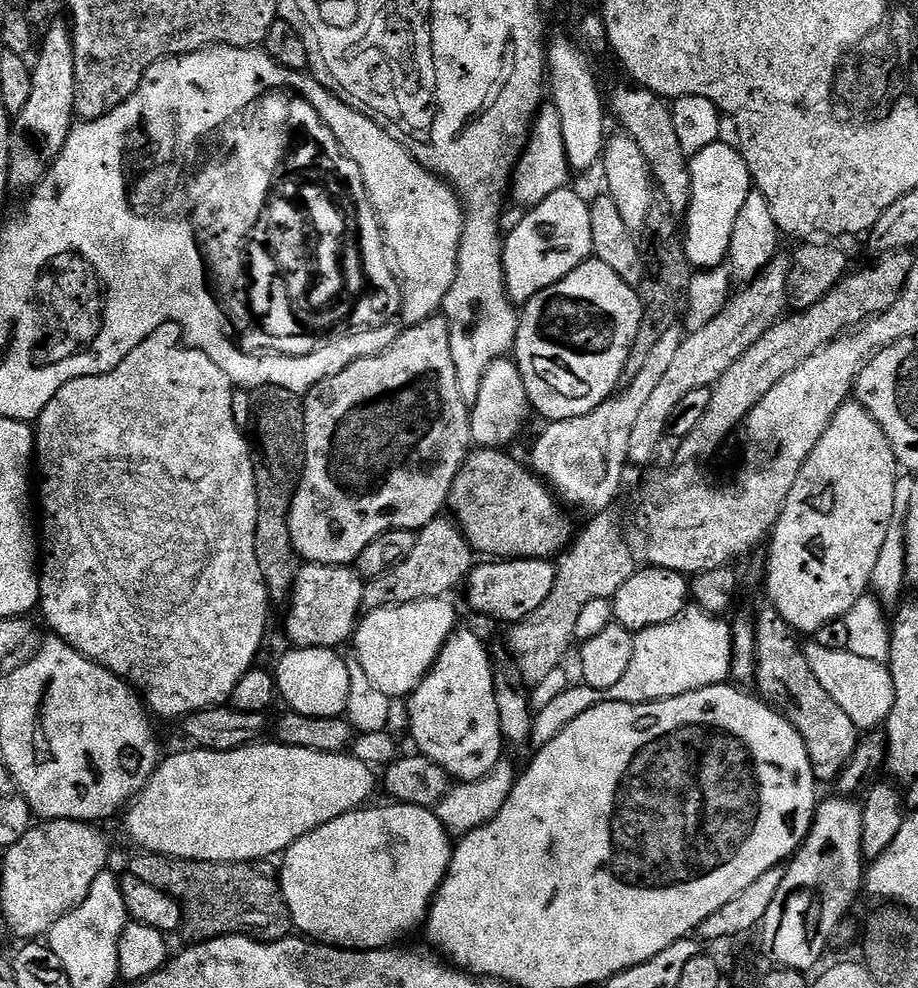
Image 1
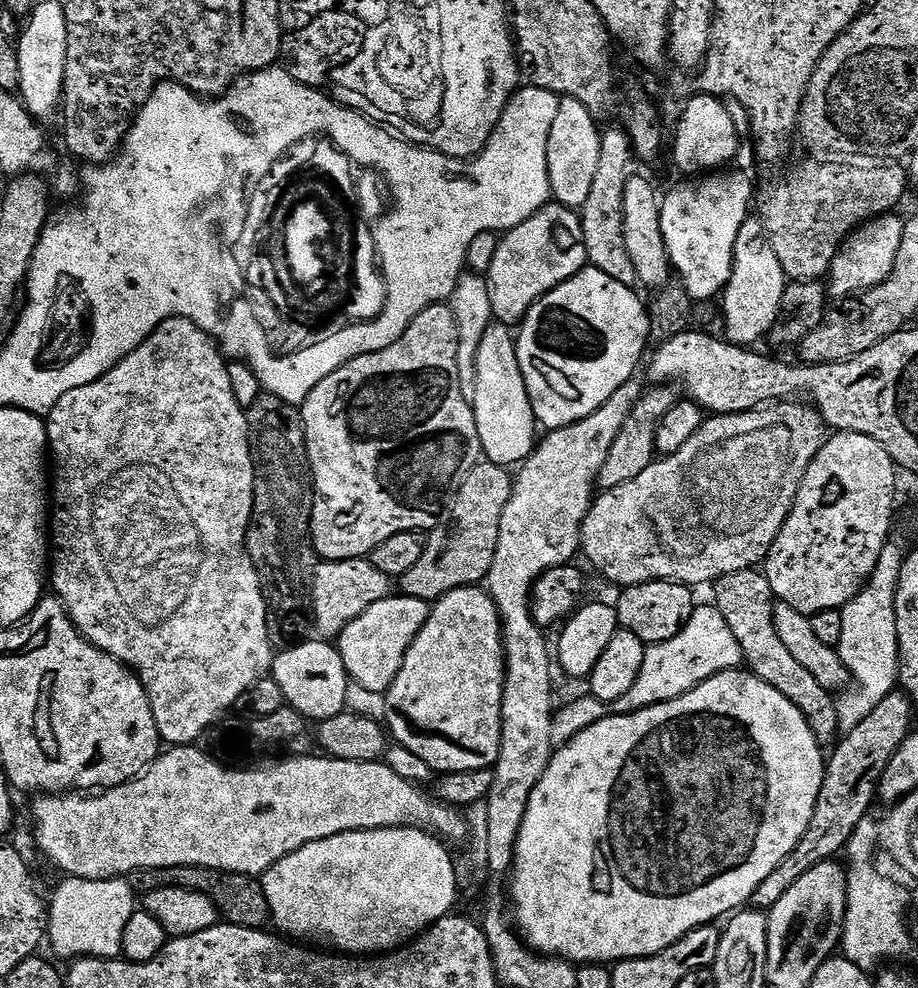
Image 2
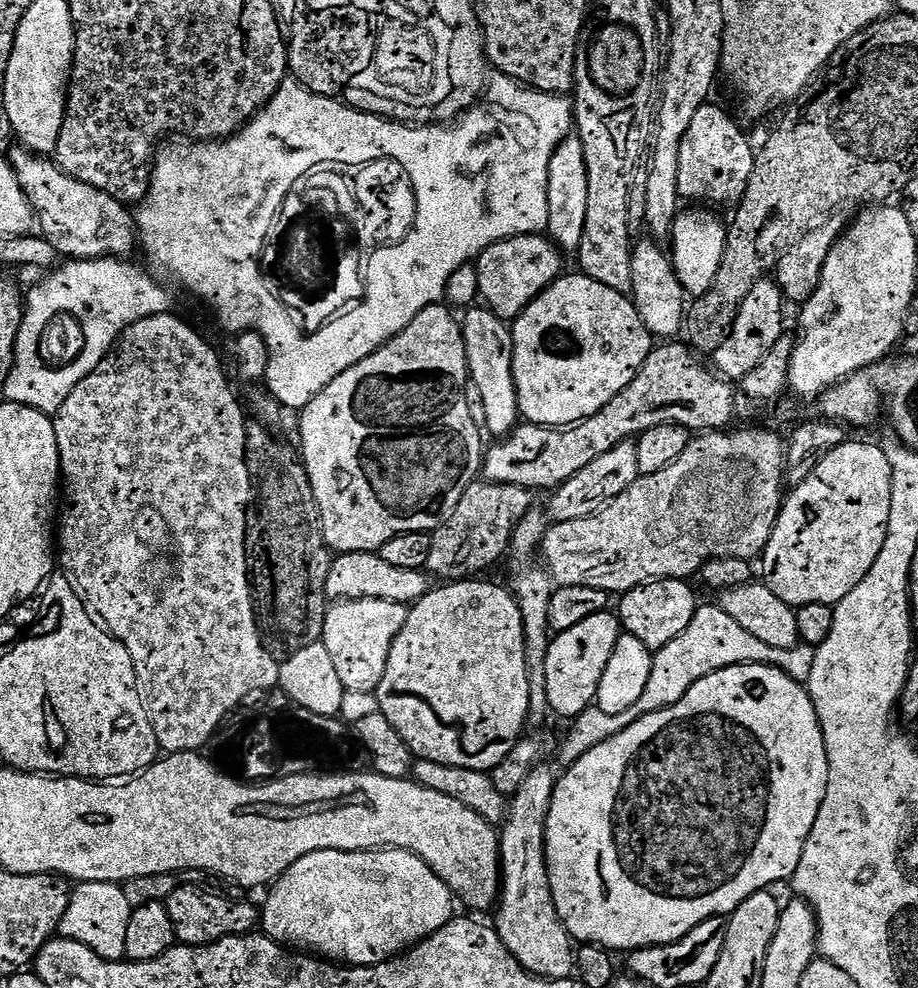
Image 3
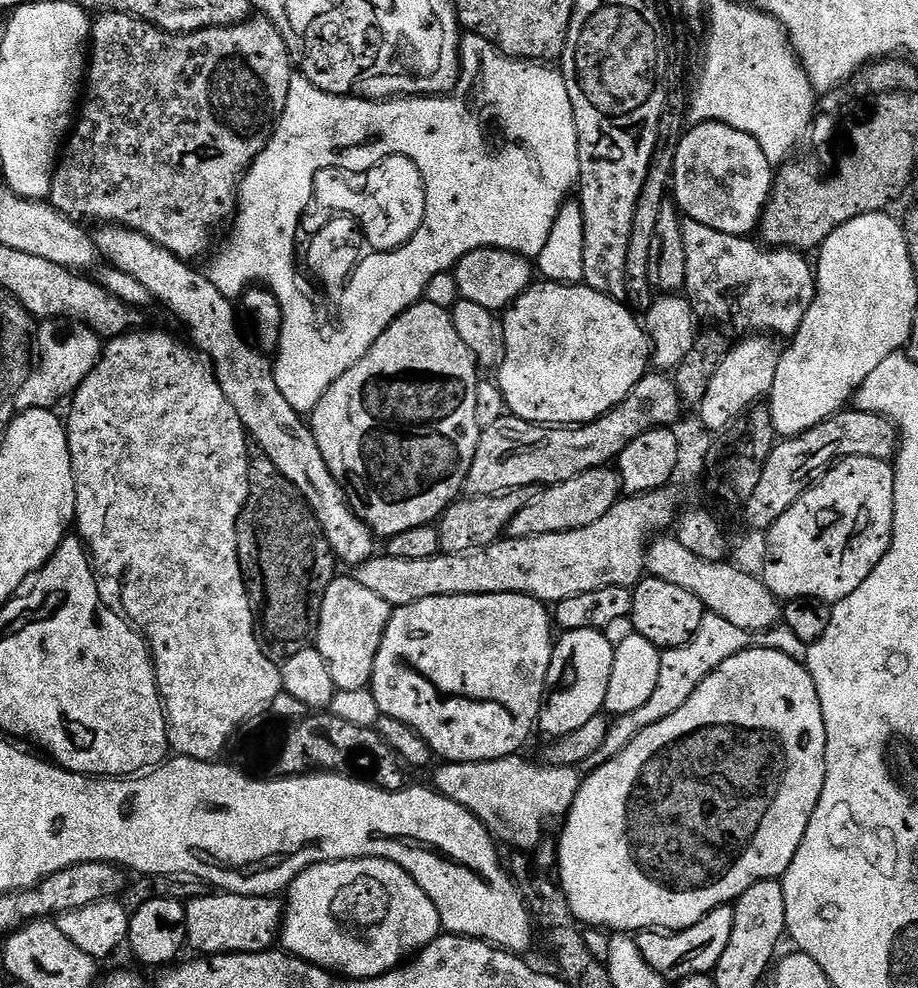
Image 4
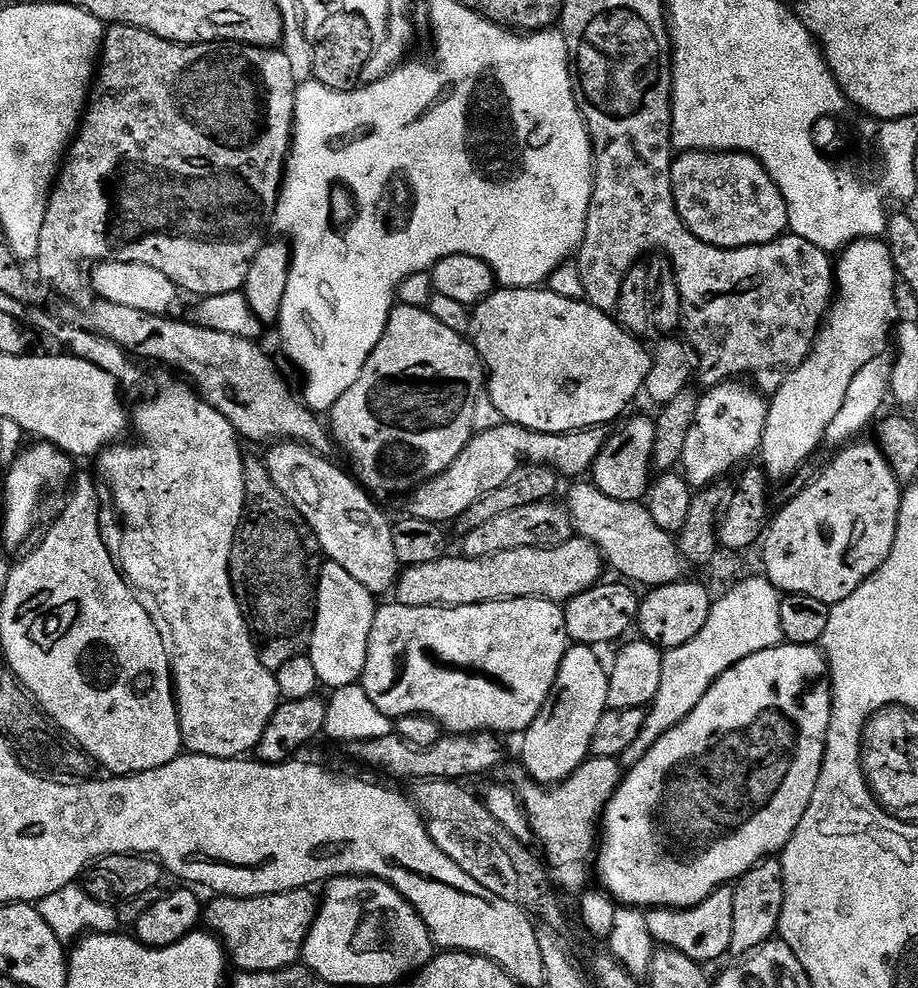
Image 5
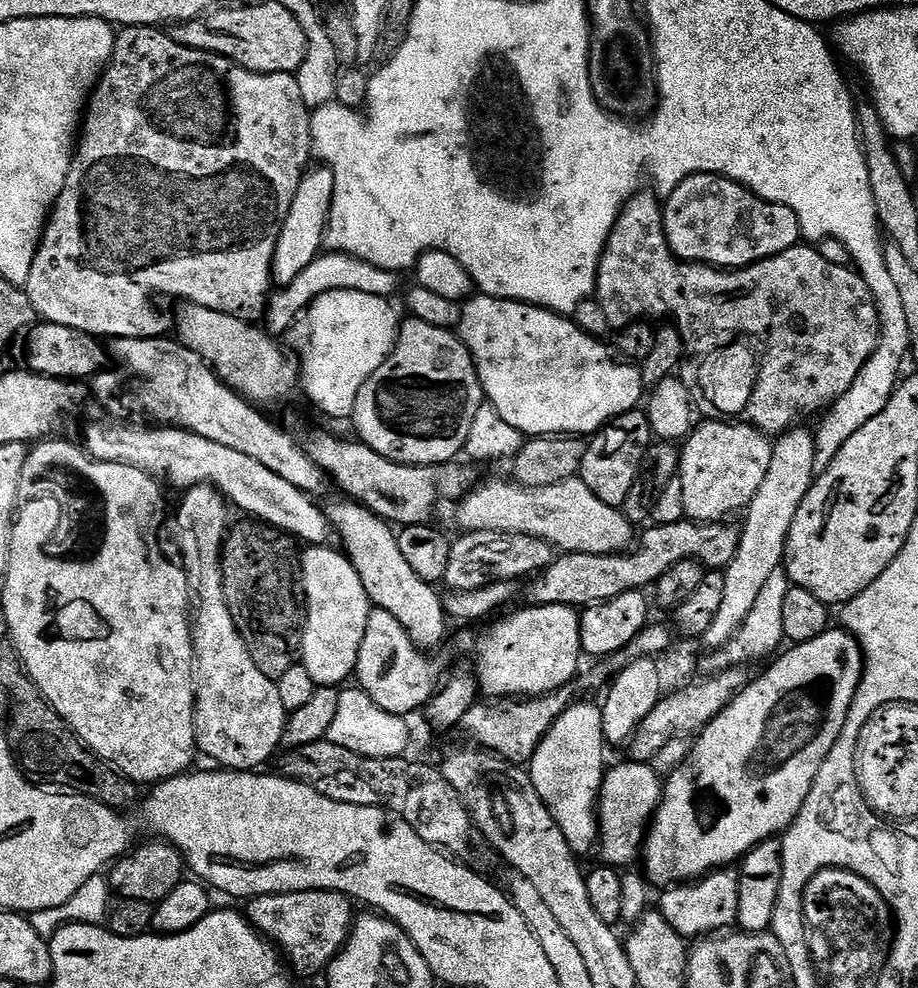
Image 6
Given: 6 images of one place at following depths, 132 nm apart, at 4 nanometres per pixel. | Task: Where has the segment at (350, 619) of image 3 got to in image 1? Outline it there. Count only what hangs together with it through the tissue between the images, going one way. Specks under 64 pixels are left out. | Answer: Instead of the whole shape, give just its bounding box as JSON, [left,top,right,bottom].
[354,599,457,698]

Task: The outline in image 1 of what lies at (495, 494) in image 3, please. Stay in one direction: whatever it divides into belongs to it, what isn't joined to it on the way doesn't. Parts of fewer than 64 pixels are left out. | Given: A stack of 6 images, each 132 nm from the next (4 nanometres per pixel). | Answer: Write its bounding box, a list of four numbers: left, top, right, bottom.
[364,518,474,612]

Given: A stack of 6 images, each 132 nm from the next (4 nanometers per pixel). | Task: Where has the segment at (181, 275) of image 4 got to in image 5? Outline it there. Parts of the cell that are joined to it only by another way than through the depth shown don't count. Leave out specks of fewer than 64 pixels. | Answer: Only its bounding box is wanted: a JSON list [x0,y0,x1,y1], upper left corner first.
[266,442,402,593]

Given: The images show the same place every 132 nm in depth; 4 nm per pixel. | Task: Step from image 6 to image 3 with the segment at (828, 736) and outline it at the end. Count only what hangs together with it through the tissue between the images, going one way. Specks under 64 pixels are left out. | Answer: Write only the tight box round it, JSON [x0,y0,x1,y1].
[544,664,828,954]

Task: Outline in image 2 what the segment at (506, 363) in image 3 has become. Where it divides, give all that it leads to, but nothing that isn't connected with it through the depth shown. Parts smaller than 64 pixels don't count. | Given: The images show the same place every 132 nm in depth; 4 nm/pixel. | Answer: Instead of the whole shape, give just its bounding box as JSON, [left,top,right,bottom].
[470,322,538,469]

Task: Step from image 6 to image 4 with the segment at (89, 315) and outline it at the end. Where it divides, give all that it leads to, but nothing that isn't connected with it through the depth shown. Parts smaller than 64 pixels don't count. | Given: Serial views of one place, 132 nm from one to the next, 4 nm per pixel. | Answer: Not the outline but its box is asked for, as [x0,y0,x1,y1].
[50,12,294,262]

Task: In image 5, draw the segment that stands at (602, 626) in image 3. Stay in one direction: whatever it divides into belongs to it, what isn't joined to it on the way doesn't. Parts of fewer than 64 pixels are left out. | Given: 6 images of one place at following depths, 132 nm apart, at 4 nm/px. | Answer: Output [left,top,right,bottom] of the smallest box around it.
[520,644,610,786]

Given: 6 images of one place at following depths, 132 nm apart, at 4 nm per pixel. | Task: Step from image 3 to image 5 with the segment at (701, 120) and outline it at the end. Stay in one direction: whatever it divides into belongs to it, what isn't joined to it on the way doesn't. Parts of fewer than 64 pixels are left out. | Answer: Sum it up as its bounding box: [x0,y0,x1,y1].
[672,152,789,248]

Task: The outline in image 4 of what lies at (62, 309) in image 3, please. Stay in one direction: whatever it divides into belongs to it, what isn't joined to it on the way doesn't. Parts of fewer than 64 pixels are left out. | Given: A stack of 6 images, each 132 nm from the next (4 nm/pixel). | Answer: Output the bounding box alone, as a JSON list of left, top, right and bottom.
[16,318,102,410]

